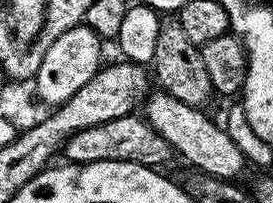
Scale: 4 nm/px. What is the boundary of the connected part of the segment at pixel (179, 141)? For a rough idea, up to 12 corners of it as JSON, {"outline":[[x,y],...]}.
{"outline":[[148,93],[145,117],[198,173],[238,179],[241,148],[200,107]]}

